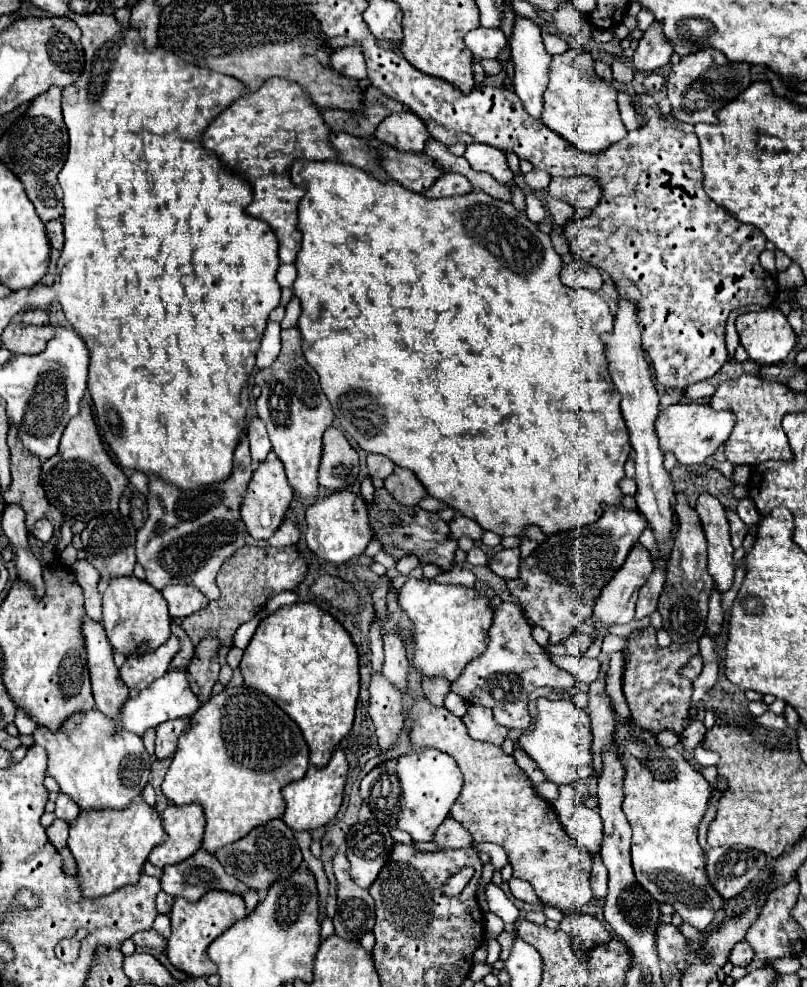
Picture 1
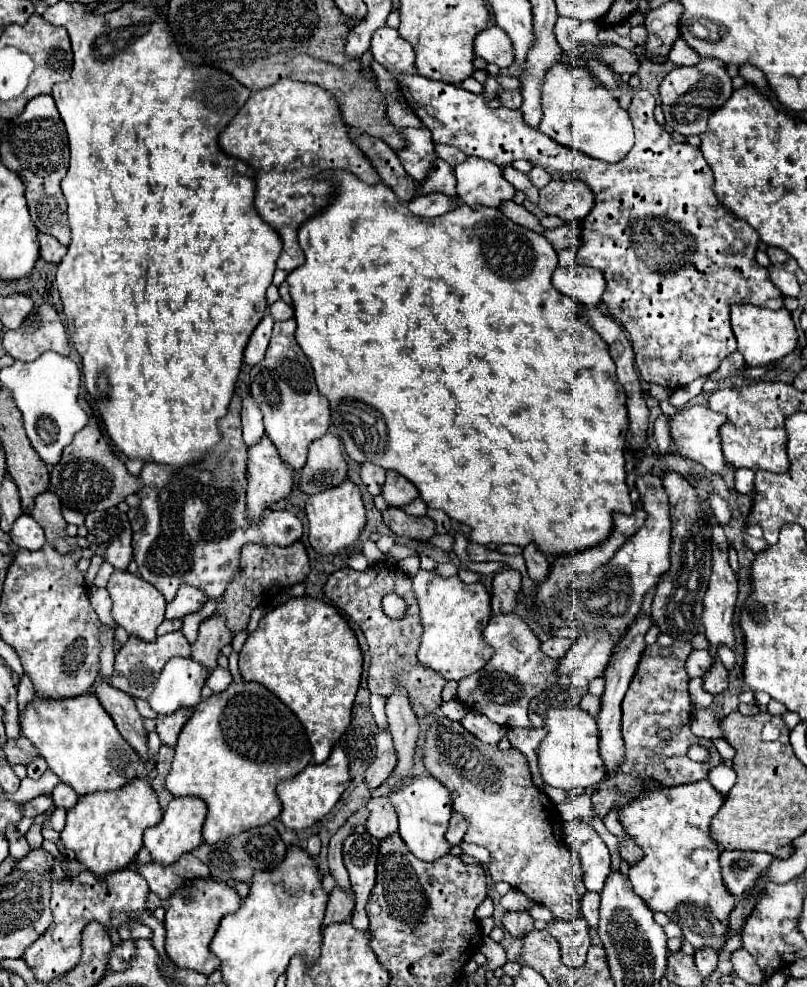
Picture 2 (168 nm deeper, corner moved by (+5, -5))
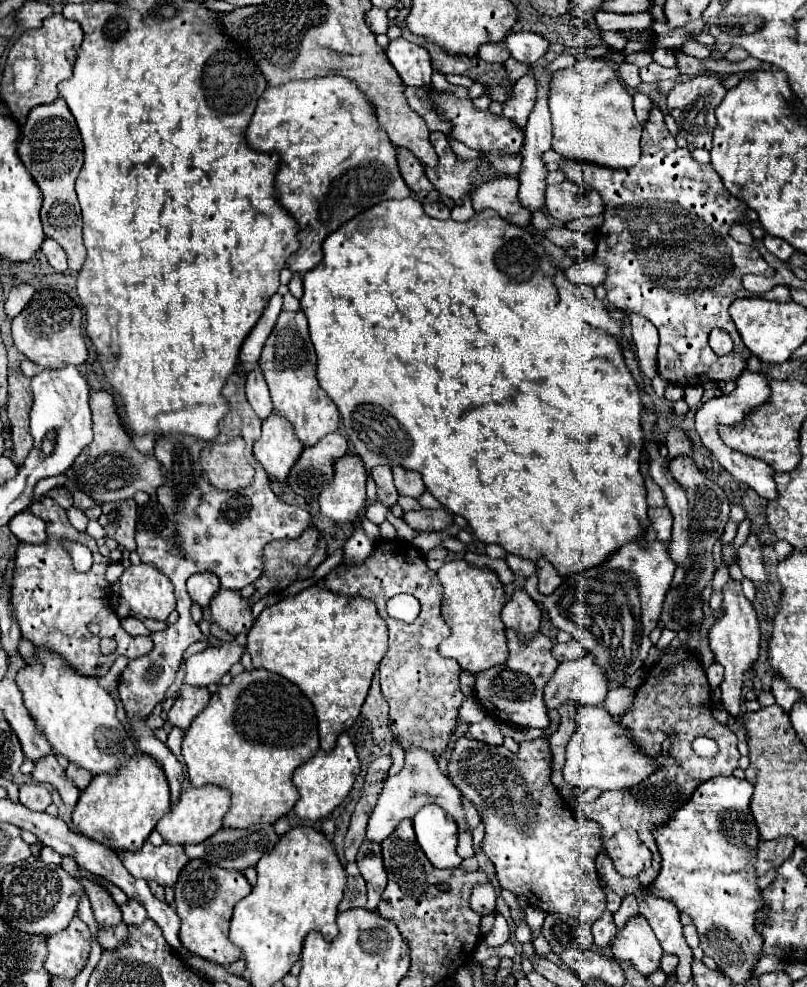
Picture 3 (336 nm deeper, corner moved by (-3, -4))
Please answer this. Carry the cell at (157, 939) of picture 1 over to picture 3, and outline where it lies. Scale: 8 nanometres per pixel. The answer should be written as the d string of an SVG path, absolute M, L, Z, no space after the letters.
M128 898L128 902L124 902L120 906L120 910L124 914L124 922L134 924L134 926L142 924L142 920L146 920L146 916L148 916L146 908L142 908L142 904L136 898Z

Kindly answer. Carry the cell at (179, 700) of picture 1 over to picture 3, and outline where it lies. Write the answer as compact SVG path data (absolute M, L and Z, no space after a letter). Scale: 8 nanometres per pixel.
M236 640L232 642L218 642L216 646L208 646L206 650L190 656L184 662L184 684L192 686L208 686L218 684L224 674L232 668L232 664L240 662L242 654L246 652Z

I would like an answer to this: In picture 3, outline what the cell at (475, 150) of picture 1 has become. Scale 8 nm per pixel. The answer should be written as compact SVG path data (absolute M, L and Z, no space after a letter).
M476 172L474 180L478 182L478 188L474 190L474 194L470 194L470 198L472 198L476 212L492 208L506 222L520 226L520 228L532 222L532 214L526 208L522 208L518 200L518 180L516 178L508 176L508 178L496 178L492 182L486 182Z

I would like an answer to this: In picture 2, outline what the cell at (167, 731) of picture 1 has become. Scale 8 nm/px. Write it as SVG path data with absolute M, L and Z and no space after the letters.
M180 709L178 713L166 715L166 717L156 717L156 733L162 741L162 745L174 747L176 739L184 727L184 723L190 719L192 711L190 709Z

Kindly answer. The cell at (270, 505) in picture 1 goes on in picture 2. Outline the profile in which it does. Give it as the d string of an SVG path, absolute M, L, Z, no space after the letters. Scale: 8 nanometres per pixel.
M264 435L254 449L248 449L248 487L246 487L246 519L252 523L258 523L262 519L262 513L270 509L280 499L286 499L294 485L294 473L282 465L282 459L278 457L278 451L274 449L272 441Z

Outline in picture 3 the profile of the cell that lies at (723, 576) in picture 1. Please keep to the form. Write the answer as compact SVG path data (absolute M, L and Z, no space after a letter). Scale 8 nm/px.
M728 582L724 586L724 602L722 602L724 618L720 618L710 628L710 648L714 650L714 658L718 664L724 666L724 682L720 686L722 690L722 702L724 708L734 716L742 716L742 686L744 686L744 674L754 666L760 652L760 624L756 610L750 606L750 602L742 594L742 586L736 582Z

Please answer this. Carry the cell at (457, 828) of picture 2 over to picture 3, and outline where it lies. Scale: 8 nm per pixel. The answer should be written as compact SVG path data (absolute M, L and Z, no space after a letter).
M462 796L462 802L464 802L464 810L466 810L466 820L468 820L468 826L474 830L474 828L480 824L480 816L478 816L478 812L476 812L474 804L472 804L466 796Z

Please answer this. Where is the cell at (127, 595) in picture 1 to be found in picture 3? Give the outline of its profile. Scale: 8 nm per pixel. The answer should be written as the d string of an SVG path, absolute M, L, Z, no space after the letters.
M138 564L124 570L120 576L122 598L130 604L134 614L152 620L166 620L176 608L172 582L154 566Z

